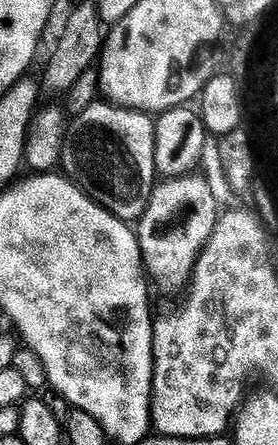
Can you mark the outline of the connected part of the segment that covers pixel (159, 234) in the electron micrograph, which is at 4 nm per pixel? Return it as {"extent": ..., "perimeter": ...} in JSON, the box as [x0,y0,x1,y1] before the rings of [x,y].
{"extent":[136,173,220,291],"perimeter":[[[184,173],[159,182],[153,188],[147,209],[136,225],[145,272],[153,282],[158,281],[159,285],[166,291],[176,291],[182,283],[187,284],[191,280],[192,270],[195,267],[197,257],[200,255],[200,250],[212,236],[214,225],[220,216],[220,208],[218,209],[211,185],[206,178],[198,174]]]}

